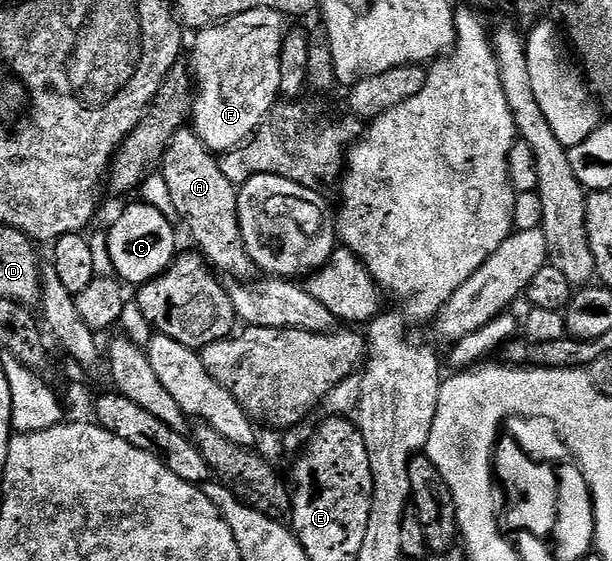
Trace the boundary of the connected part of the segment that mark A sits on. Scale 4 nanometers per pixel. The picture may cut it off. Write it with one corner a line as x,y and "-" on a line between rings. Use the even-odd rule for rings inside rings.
185,127
171,141
161,175
167,181
172,206
178,209
179,205
180,211
187,216
202,256
216,270
225,269
239,277
237,279
254,278
251,276
257,273
257,266
247,253
239,226
239,189
225,177
225,171
219,166
219,157
211,152
197,132

